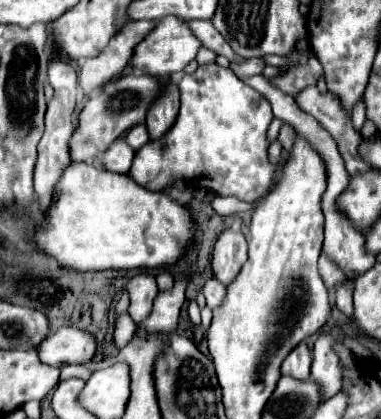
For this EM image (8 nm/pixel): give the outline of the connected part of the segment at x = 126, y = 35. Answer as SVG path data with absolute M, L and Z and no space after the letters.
M137 20L125 22L121 30L109 40L107 48L97 56L83 62L83 70L79 68L79 86L85 96L89 96L95 88L109 82L117 76L129 62L133 46L141 42L153 28L157 20Z

